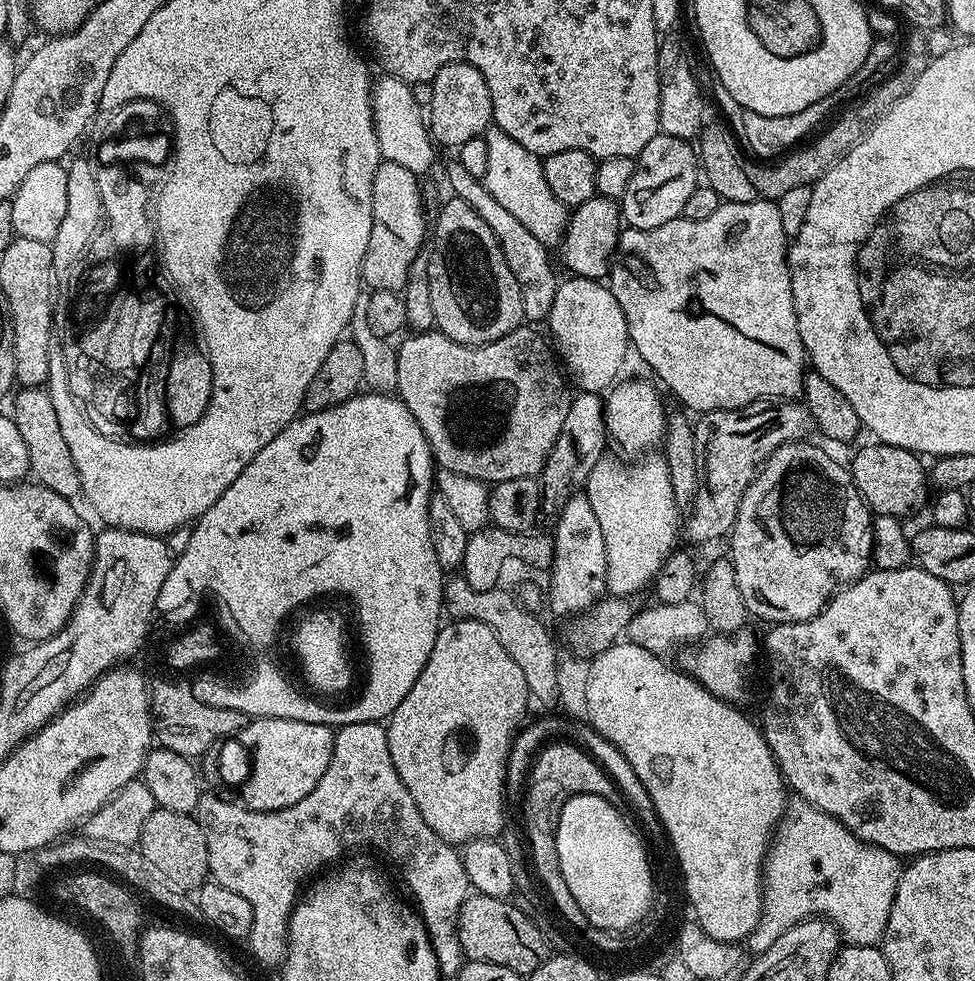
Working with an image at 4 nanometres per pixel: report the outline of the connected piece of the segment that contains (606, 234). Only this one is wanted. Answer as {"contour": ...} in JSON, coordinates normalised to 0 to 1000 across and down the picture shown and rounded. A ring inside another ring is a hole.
{"contour":[[[614,198],[606,200],[601,206],[586,213],[583,229],[578,231],[578,243],[572,253],[574,265],[584,273],[583,277],[588,282],[618,286],[628,272],[637,235],[638,217],[635,207]]]}

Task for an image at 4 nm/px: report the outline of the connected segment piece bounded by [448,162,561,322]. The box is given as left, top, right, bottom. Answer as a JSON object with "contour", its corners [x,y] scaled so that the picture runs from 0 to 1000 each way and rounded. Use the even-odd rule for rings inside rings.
{"contour":[[[464,165],[459,171],[459,188],[464,191],[463,199],[469,204],[478,206],[478,210],[482,210],[482,214],[486,214],[486,218],[490,218],[490,222],[494,222],[494,226],[498,226],[498,230],[503,230],[503,239],[507,239],[507,243],[511,243],[511,251],[519,263],[519,271],[523,271],[523,279],[527,279],[527,287],[531,287],[531,296],[535,296],[535,316],[538,327],[561,327],[565,312],[568,309],[569,298],[575,288],[572,282],[570,283],[570,277],[566,274],[566,265],[562,262],[563,250],[552,247],[552,243],[548,243],[548,239],[544,239],[544,234],[539,234],[539,230],[535,230],[535,226],[531,226],[531,222],[527,222],[527,218],[521,217],[507,203],[507,198],[503,198],[503,194],[496,191],[495,183],[488,183],[486,177],[481,177],[478,174],[478,169],[474,169],[471,165]]]}

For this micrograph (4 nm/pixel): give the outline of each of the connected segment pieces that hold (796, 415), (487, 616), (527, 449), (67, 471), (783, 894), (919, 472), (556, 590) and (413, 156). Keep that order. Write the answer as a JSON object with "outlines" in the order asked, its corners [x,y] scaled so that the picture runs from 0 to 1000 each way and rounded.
{"outlines":[[[[774,408],[764,416],[749,418],[732,418],[721,421],[713,429],[714,463],[720,470],[720,499],[715,502],[714,509],[708,515],[708,521],[699,534],[699,546],[710,555],[722,555],[725,550],[734,550],[737,546],[746,547],[750,543],[753,532],[757,528],[757,516],[761,512],[761,504],[769,495],[776,481],[788,469],[788,464],[798,455],[811,449],[824,449],[831,440],[831,425],[824,411],[816,408]]],[[[472,585],[455,593],[456,625],[461,624],[464,632],[492,632],[507,646],[511,646],[511,654],[515,654],[519,667],[527,671],[527,676],[535,683],[539,691],[542,708],[547,715],[555,714],[558,718],[566,718],[570,714],[570,704],[574,701],[574,685],[570,682],[570,656],[562,645],[562,640],[550,629],[547,621],[538,620],[528,607],[516,603],[516,598],[489,602],[476,591]]],[[[549,333],[528,334],[523,340],[519,340],[502,351],[471,351],[463,347],[456,338],[450,336],[428,337],[426,340],[419,340],[421,343],[408,351],[406,355],[406,364],[408,365],[406,400],[421,418],[421,422],[425,422],[429,434],[433,434],[433,442],[437,442],[437,451],[443,460],[443,468],[451,477],[466,479],[466,483],[478,483],[478,487],[495,489],[505,495],[522,490],[523,487],[539,487],[541,485],[550,487],[557,481],[564,459],[576,438],[576,430],[581,430],[581,422],[587,413],[588,401],[583,400],[583,396],[585,397],[584,388],[581,386],[563,348],[561,346],[558,348],[546,334]]],[[[48,394],[21,396],[15,404],[16,409],[12,412],[10,423],[27,451],[29,480],[35,486],[36,492],[55,499],[55,504],[71,508],[78,508],[78,505],[81,507],[84,498],[78,467],[72,463],[72,455],[68,455],[64,438],[59,435],[59,422],[55,419],[55,410],[51,410]]],[[[819,813],[813,817],[805,823],[805,829],[794,846],[794,855],[789,859],[781,896],[784,904],[783,924],[779,927],[777,944],[767,953],[765,965],[773,975],[785,971],[802,952],[810,948],[810,944],[834,934],[856,942],[870,962],[902,963],[906,959],[913,936],[913,924],[917,924],[917,911],[921,907],[925,888],[924,874],[880,855],[853,831],[839,826],[833,820]]],[[[893,452],[880,458],[878,466],[872,472],[874,490],[891,519],[898,526],[927,528],[934,518],[944,518],[948,513],[949,517],[954,510],[954,485],[950,480],[950,473],[947,473],[949,470],[941,462],[925,455]]],[[[588,504],[583,507],[577,516],[572,519],[570,530],[570,542],[565,543],[567,550],[567,573],[564,580],[566,592],[560,599],[560,620],[570,628],[586,630],[607,620],[613,613],[619,611],[624,603],[622,597],[622,552],[617,549],[617,539],[613,537],[613,528],[609,524],[609,519],[605,517],[602,505]]],[[[391,76],[385,83],[379,109],[382,123],[386,125],[390,158],[394,163],[404,165],[408,169],[416,169],[416,173],[428,177],[439,175],[447,163],[448,148],[437,125],[437,114],[427,103],[422,89],[406,77]]]]}

